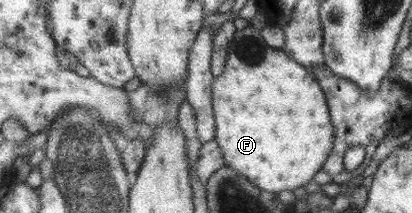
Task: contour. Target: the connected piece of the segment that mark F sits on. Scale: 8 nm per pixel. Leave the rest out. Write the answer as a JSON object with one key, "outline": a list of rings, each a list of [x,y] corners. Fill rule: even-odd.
{"outline":[[[250,23],[237,30],[230,39],[226,64],[223,72],[213,77],[211,90],[215,122],[213,139],[222,152],[226,167],[252,181],[260,190],[271,193],[302,187],[321,170],[334,141],[324,92],[310,71],[286,56],[282,49],[268,46],[261,31]]]}

